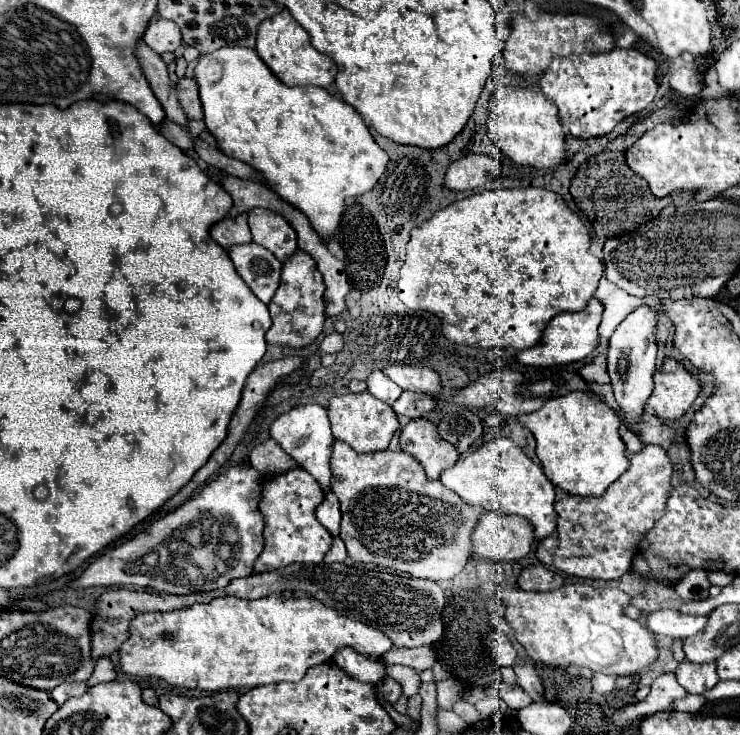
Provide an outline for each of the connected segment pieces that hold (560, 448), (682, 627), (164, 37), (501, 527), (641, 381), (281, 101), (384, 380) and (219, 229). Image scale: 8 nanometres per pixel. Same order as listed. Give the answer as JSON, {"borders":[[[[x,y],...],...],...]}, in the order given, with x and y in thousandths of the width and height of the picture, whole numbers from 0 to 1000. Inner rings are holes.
{"borders":[[[[773,532],[762,540],[741,543],[727,559],[700,565],[724,597],[724,619],[738,649],[770,673],[814,673],[849,635],[846,605],[835,595],[835,565],[816,540],[800,532]]],[[[895,829],[878,834],[873,839],[873,848],[884,861],[927,869],[946,861],[954,853],[957,837],[922,837],[914,829]]],[[[211,26],[208,31],[200,34],[200,39],[195,45],[195,56],[203,67],[208,67],[214,75],[219,75],[224,69],[238,69],[241,61],[246,59],[246,48],[235,29]]],[[[657,695],[638,722],[638,752],[659,763],[700,763],[716,752],[719,717],[697,701]]],[[[862,418],[859,423],[854,423],[827,453],[824,459],[824,472],[822,472],[822,510],[824,510],[824,521],[830,527],[830,540],[838,551],[838,567],[841,576],[859,586],[865,573],[868,573],[868,562],[870,562],[870,551],[876,548],[881,529],[884,529],[884,502],[886,502],[886,480],[889,480],[889,469],[886,469],[886,459],[884,459],[884,445],[886,445],[886,423],[878,418]]],[[[300,64],[289,72],[270,75],[262,107],[270,121],[278,173],[292,186],[297,205],[349,230],[378,271],[389,273],[419,298],[438,328],[451,322],[468,271],[500,260],[524,224],[522,205],[511,200],[478,146],[432,118],[384,116],[338,64]]],[[[505,505],[505,507],[495,516],[495,521],[497,521],[497,532],[500,532],[508,543],[514,543],[514,546],[519,546],[519,548],[524,548],[524,551],[530,551],[530,548],[543,537],[543,529],[541,529],[532,518],[527,518],[522,510],[516,510],[516,505]]],[[[327,290],[319,298],[305,295],[305,298],[295,301],[292,309],[284,314],[284,322],[303,339],[338,331],[341,317],[338,317],[338,309],[335,309],[335,295]]]]}

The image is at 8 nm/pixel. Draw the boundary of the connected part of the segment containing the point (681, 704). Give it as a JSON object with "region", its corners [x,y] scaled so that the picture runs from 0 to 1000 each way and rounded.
{"region":[[[930,946],[927,951],[919,951],[914,956],[914,965],[916,967],[924,967],[924,970],[941,970],[954,954],[946,948],[946,946]]]}

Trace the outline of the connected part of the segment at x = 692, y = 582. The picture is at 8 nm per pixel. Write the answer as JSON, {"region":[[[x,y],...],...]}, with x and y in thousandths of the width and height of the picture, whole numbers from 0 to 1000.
{"region":[[[935,774],[911,796],[911,801],[924,818],[954,815],[957,801],[959,801],[959,790],[957,790],[951,774]]]}

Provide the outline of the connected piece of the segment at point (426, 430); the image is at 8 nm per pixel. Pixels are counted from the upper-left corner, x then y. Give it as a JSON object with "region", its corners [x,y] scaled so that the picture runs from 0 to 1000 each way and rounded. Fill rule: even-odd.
{"region":[[[576,570],[554,573],[541,589],[543,614],[559,619],[578,652],[592,654],[595,644],[619,627],[619,614],[600,597],[592,597],[589,578]]]}

